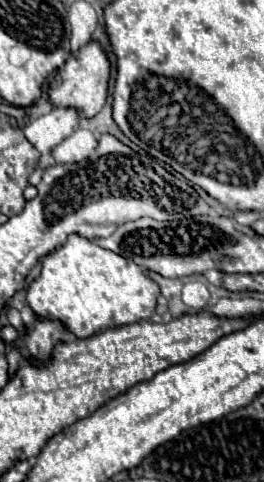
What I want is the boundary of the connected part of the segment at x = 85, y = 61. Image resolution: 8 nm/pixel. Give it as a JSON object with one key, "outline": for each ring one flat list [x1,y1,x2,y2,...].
{"outline":[[88,42,86,46,71,54,64,68,56,72,48,88,48,100,56,108,74,108,82,118,92,118,102,110,106,102,108,78,110,78,110,62,104,50,100,48,98,42]]}

